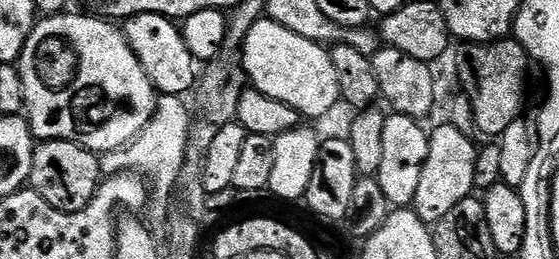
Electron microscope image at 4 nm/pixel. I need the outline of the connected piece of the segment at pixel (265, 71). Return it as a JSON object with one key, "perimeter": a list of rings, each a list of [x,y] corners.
{"perimeter":[[[262,17],[251,33],[247,33],[245,73],[256,90],[275,101],[283,101],[283,105],[291,105],[291,109],[304,118],[306,115],[309,119],[321,119],[336,103],[342,102],[339,77],[329,51],[320,43],[299,37],[299,33],[291,33],[291,29],[283,29],[283,25],[267,17]]]}

